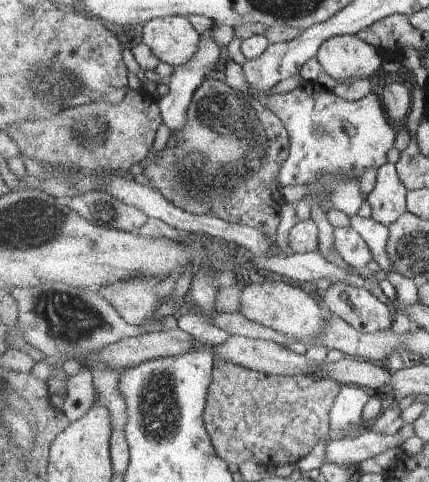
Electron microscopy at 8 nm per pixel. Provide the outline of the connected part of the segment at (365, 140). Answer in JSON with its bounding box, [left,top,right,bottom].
[265,81,398,186]

